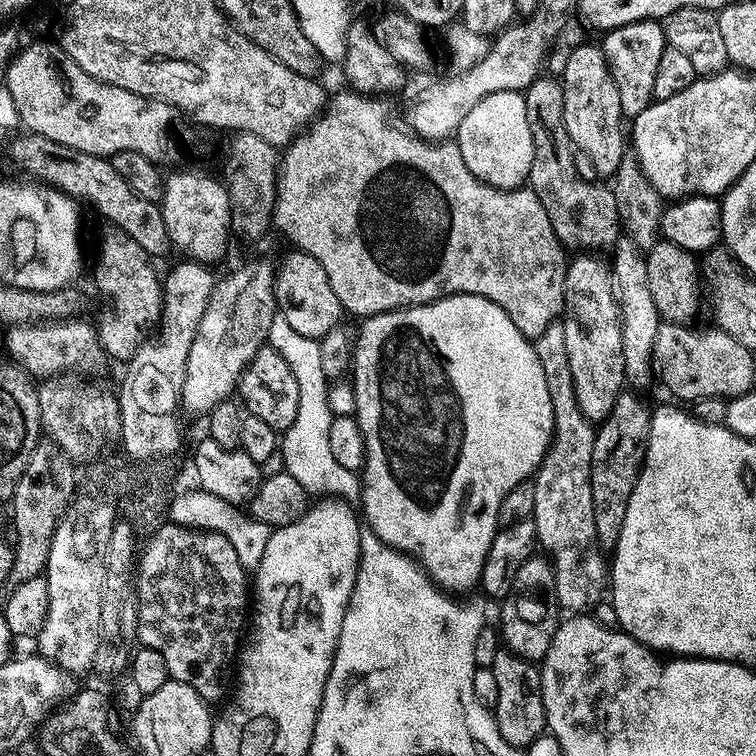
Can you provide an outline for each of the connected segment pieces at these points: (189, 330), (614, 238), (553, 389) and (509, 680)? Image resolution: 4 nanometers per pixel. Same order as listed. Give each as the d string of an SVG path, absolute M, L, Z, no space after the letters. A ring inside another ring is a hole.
M184 262L176 264L162 280L164 293L164 311L162 319L155 333L156 340L149 339L127 361L124 372L124 381L118 387L120 401L120 439L126 451L132 455L136 462L156 461L160 457L169 457L180 444L180 424L176 421L176 408L181 407L180 391L182 382L186 378L186 358L190 354L190 346L194 342L194 334L198 330L198 322L202 322L202 314L206 314L206 306L216 289L217 277L212 277L213 269L207 264Z
M538 78L523 91L526 118L534 144L533 165L530 166L527 187L532 189L538 202L542 202L546 218L550 218L550 226L554 226L554 234L565 249L580 254L600 254L603 248L615 249L621 239L622 229L612 189L607 183L580 177L576 169L578 156L564 121L563 83L559 79L544 79Z
M563 323L552 324L541 336L535 337L534 347L546 374L554 426L548 452L534 473L531 520L536 523L539 547L549 552L557 605L564 610L584 610L606 588L606 556L595 534L590 486L591 455L594 453L597 429L593 421L586 419L582 410L578 410L578 400L574 398L574 378L570 378L570 357L566 355Z
M500 650L491 666L494 679L498 682L498 702L494 709L500 736L510 746L527 750L537 738L545 735L548 719L542 702L540 669L535 663L507 650Z

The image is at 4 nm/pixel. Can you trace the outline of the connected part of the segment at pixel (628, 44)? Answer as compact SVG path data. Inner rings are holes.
M639 20L633 24L623 24L621 28L614 28L603 33L604 57L608 63L610 74L614 78L614 86L618 86L618 106L620 107L621 117L635 118L642 114L654 103L654 78L658 71L658 61L662 58L662 50L666 47L665 29L655 20Z

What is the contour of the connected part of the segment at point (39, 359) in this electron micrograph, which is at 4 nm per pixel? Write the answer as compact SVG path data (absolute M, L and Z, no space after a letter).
M73 318L51 324L32 324L29 328L8 328L8 352L13 361L28 373L29 377L37 378L44 382L51 381L59 372L77 372L80 378L96 378L96 375L110 364L104 354L104 347L100 344L100 338L95 327L86 324L82 318Z

